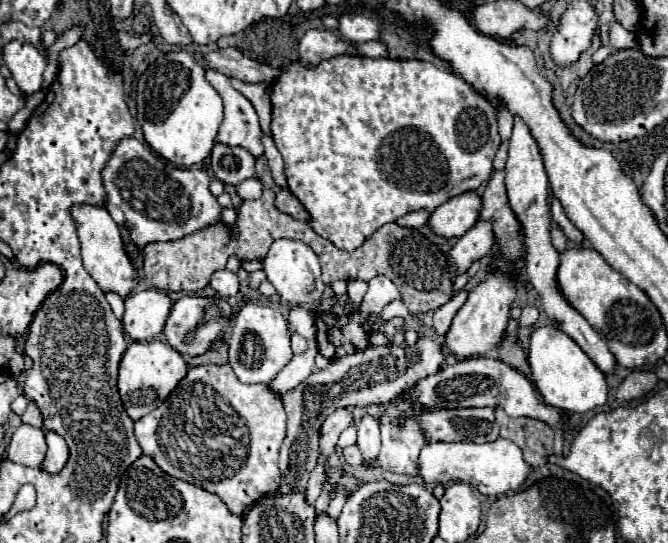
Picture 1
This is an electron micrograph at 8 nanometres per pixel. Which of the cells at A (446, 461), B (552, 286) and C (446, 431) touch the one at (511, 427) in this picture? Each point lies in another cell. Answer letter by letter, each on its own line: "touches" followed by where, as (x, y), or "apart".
A: touches (520, 448)
B: apart
C: touches (497, 422)

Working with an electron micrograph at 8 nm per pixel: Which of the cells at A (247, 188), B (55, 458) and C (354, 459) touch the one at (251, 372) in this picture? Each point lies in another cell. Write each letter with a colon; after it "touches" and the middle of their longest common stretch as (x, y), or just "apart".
A: apart
B: apart
C: apart

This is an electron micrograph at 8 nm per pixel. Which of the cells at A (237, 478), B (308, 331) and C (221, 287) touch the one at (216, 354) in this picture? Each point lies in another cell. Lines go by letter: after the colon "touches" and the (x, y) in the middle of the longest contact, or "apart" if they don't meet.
A: touches (209, 364)
B: apart
C: apart

